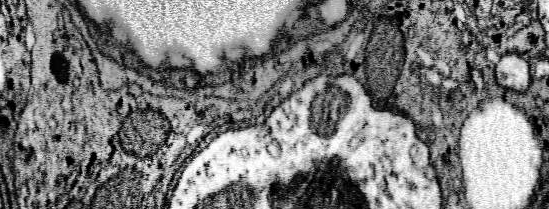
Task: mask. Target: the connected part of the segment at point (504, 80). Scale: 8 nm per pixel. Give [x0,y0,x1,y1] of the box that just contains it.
[495,54,531,92]

